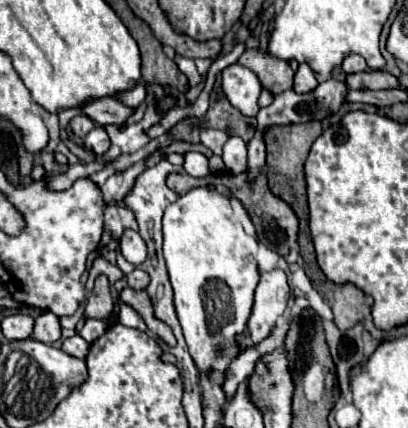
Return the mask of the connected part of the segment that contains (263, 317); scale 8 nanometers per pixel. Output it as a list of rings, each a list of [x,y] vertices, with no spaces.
[[[275,268],[271,272],[259,272],[261,280],[255,288],[255,304],[251,318],[247,322],[253,344],[259,344],[275,328],[277,318],[283,314],[289,300],[289,284],[283,270]]]

